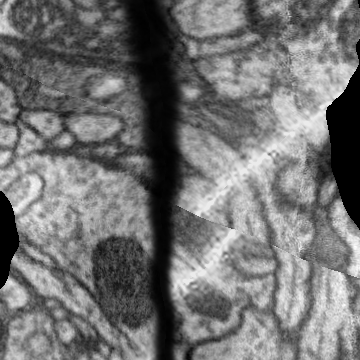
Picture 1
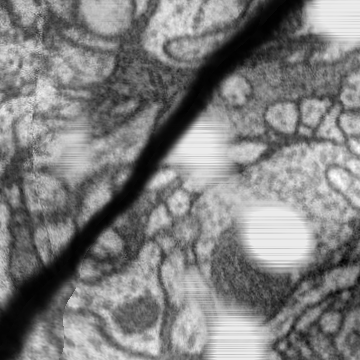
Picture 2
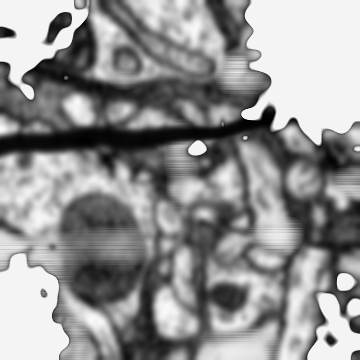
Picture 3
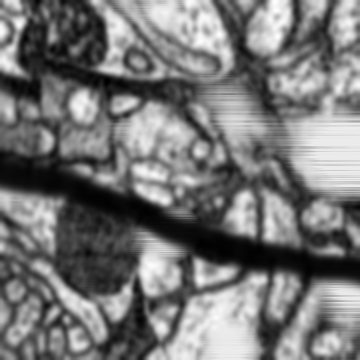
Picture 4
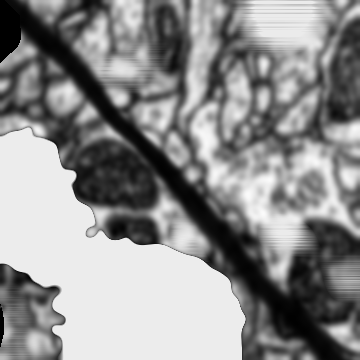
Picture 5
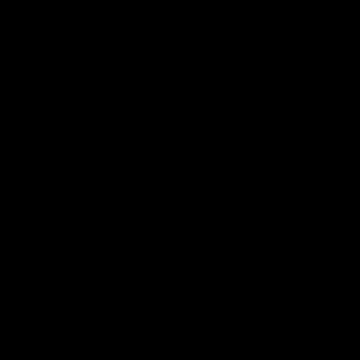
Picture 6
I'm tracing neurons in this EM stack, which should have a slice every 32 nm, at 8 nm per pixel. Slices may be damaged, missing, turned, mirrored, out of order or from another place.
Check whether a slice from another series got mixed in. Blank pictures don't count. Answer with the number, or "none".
5

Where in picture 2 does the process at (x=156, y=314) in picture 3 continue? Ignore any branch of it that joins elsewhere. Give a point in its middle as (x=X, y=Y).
(x=189, y=334)

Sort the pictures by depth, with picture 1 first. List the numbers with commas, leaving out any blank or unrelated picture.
1, 2, 4, 3

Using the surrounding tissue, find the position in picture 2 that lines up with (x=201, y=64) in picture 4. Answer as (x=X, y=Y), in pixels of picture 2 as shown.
(x=183, y=48)

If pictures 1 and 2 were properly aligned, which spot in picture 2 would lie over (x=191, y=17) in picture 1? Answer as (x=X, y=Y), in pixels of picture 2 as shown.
(x=116, y=12)

